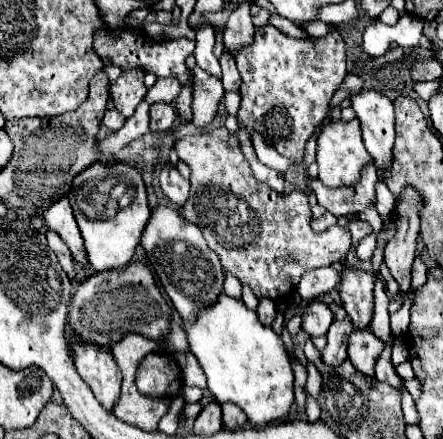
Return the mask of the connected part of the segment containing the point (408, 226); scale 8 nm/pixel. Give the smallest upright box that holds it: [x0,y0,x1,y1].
[383,192,419,296]

